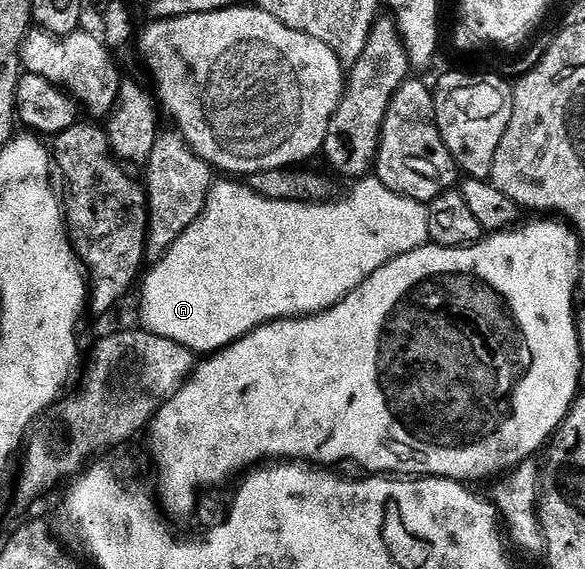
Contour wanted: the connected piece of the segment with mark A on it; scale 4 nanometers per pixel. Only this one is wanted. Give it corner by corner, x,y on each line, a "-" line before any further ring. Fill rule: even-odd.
228,177
221,179
224,179
221,183
213,182
209,186
208,193
204,197
204,208
194,221
194,225
190,225
190,229
186,229
186,233
182,233
182,237
178,237
178,241
174,241
174,245
170,245
170,249
161,259
155,260
147,268
138,287
138,292
140,291
139,326
158,337
166,337
170,341
178,341
178,345
186,345
186,349
195,351
200,357
207,357
214,351
229,347
234,341
246,337
246,333
267,323
272,323
276,319
299,319
305,315
317,315
319,311
330,309
335,303
341,303
358,285
362,285
362,281
366,277
370,277
375,271
382,269
382,265
386,265
400,255
423,247
429,242
426,229
427,206
417,200
411,200
410,197
392,192
377,177
361,177
355,180
351,184
352,192
345,199
338,200
339,198
337,198
335,201
326,203
291,203
290,201
267,199
265,195
260,195
252,190
251,186
244,184
243,187
240,184
243,182
233,181

